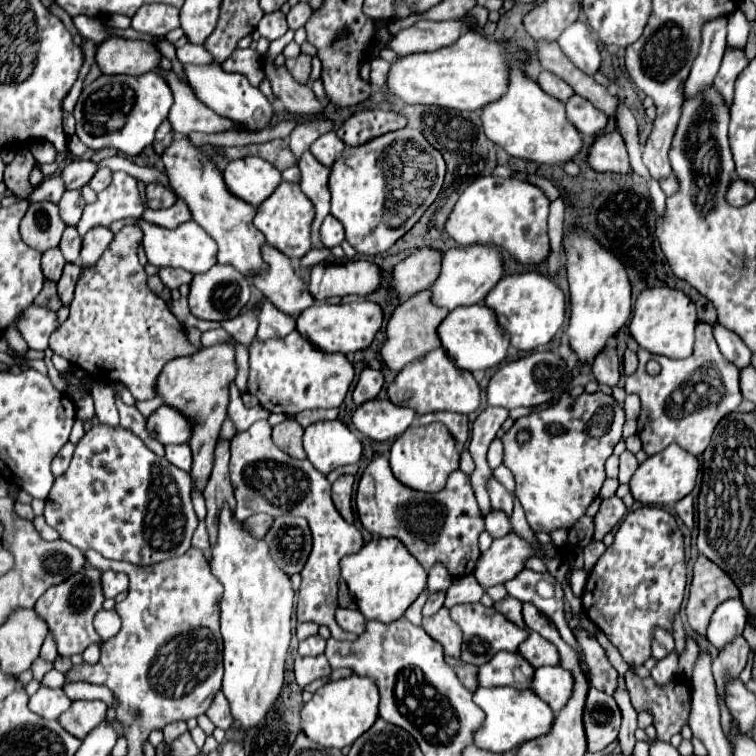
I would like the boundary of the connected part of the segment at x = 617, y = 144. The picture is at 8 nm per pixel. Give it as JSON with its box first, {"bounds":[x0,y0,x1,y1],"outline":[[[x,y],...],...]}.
{"bounds":[587,130,629,172],"outline":[[[617,130],[599,134],[589,148],[587,164],[597,172],[629,172],[629,156],[621,134]]]}

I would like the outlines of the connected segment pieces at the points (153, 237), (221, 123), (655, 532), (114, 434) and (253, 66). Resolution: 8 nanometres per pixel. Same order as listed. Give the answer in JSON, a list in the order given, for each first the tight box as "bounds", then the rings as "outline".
[{"bounds":[137,220,217,274],"outline":[[[137,220],[137,226],[143,232],[143,248],[147,254],[149,264],[153,266],[171,266],[171,268],[183,268],[191,274],[199,274],[209,270],[217,262],[217,244],[213,238],[197,226],[197,222],[185,222],[177,230],[167,230],[155,224],[149,224],[145,220]]]},{"bounds":[165,72,233,134],"outline":[[[169,72],[165,76],[165,80],[171,86],[173,96],[175,96],[175,104],[171,106],[171,112],[168,114],[173,132],[209,134],[221,132],[221,130],[233,130],[233,126],[229,126],[229,122],[225,122],[225,118],[217,118],[217,114],[213,114],[213,110],[203,106],[203,102],[199,102],[195,98],[191,88],[187,84],[183,84],[173,72]]]},{"bounds":[581,506,685,670],"outline":[[[657,506],[631,510],[615,532],[613,544],[589,572],[581,596],[583,610],[621,652],[631,670],[643,666],[645,660],[651,658],[655,628],[673,632],[673,620],[683,602],[685,572],[683,534],[675,518]]]},{"bounds":[45,424,197,566],"outline":[[[95,424],[77,442],[71,466],[55,478],[55,484],[45,502],[45,520],[59,536],[79,550],[97,550],[111,560],[125,560],[147,566],[175,556],[183,556],[191,546],[191,536],[197,528],[197,516],[191,502],[191,478],[177,470],[165,458],[153,454],[139,436],[123,426]]]},{"bounds":[221,48,265,86],"outline":[[[251,48],[235,50],[225,62],[221,62],[221,68],[225,72],[245,74],[249,78],[249,82],[253,82],[253,86],[259,86],[259,82],[265,76],[263,66],[261,66],[261,56],[255,50],[251,50]]]}]

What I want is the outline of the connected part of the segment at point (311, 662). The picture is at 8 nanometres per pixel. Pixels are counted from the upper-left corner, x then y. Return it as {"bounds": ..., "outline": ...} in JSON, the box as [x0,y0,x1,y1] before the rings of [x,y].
{"bounds":[295,654,331,688],"outline":[[[321,654],[321,656],[297,656],[295,658],[295,678],[297,678],[297,684],[301,688],[311,684],[313,680],[329,676],[329,672],[331,672],[331,668],[329,668],[325,654]]]}

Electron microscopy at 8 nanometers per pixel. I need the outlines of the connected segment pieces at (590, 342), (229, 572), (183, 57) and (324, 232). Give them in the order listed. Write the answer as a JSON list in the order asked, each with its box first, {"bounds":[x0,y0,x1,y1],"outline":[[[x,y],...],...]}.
[{"bounds":[565,230,631,364],"outline":[[[573,230],[565,236],[565,260],[571,298],[569,346],[583,364],[591,364],[607,346],[609,338],[613,338],[631,316],[631,284],[621,262],[581,230]]]},{"bounds":[211,506,293,732],"outline":[[[225,506],[221,510],[221,516],[219,516],[219,538],[217,538],[217,544],[213,546],[213,558],[211,558],[211,572],[217,576],[217,580],[223,584],[225,592],[221,596],[221,636],[223,636],[223,694],[225,698],[229,700],[231,704],[231,714],[233,714],[233,726],[247,732],[251,728],[257,728],[259,724],[265,722],[267,714],[277,706],[277,698],[281,694],[281,688],[285,684],[285,660],[287,660],[287,650],[289,650],[289,642],[291,642],[291,617],[293,614],[293,590],[291,590],[291,580],[285,576],[285,572],[269,558],[269,548],[265,546],[263,540],[255,540],[251,534],[247,534],[245,528],[241,528],[241,522],[237,522],[229,508]]]},{"bounds":[177,44,213,66],"outline":[[[185,44],[183,48],[177,50],[177,58],[183,64],[195,64],[195,66],[205,66],[205,64],[213,64],[213,56],[209,50],[205,50],[203,46],[193,46],[193,44]]]},{"bounds":[321,214,345,248],"outline":[[[331,214],[323,220],[323,226],[321,226],[321,240],[327,248],[333,248],[337,244],[341,244],[345,238],[345,232],[343,232],[343,224],[333,218]]]}]

